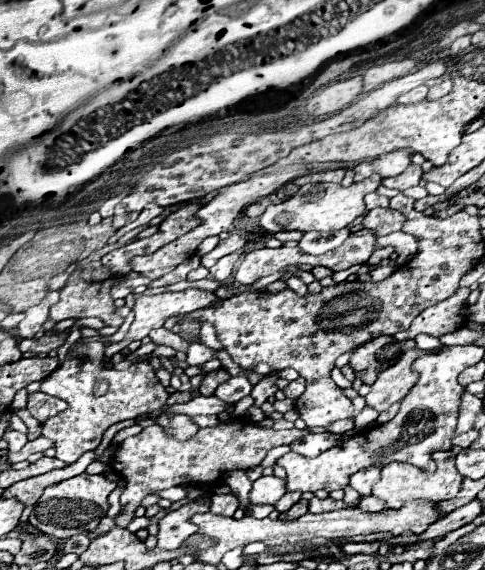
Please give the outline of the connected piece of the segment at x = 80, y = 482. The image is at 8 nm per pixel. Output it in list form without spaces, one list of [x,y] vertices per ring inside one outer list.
[[[81,473],[77,477],[71,477],[67,481],[51,485],[45,489],[41,499],[33,507],[33,511],[29,515],[29,525],[33,525],[35,529],[39,529],[41,533],[45,533],[49,537],[65,537],[67,539],[71,535],[71,531],[59,531],[59,527],[77,529],[77,527],[87,525],[89,521],[105,517],[105,513],[109,509],[107,497],[115,487],[117,487],[117,483],[107,481],[103,475],[89,475],[89,473]]]

